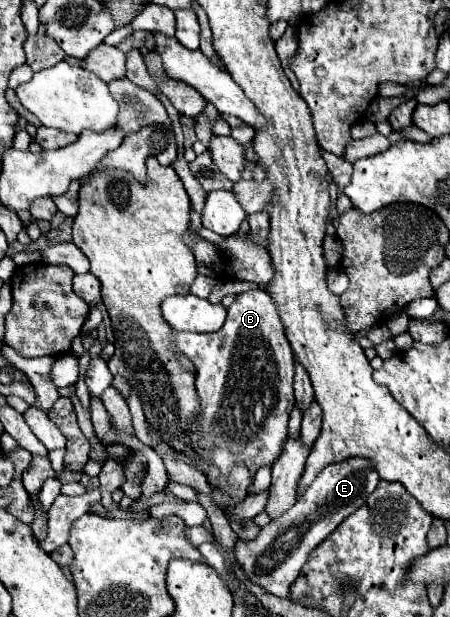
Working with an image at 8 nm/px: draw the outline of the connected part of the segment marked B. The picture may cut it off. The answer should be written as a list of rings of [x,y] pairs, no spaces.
[[[256,288],[244,294],[238,294],[234,304],[228,308],[226,324],[212,334],[192,334],[192,332],[174,332],[174,344],[196,368],[196,392],[200,400],[200,414],[190,428],[190,446],[198,452],[198,462],[190,456],[172,450],[164,440],[152,440],[156,452],[170,454],[174,460],[182,460],[188,466],[208,472],[214,464],[224,476],[232,470],[234,464],[242,462],[248,472],[256,474],[260,466],[272,466],[276,456],[280,456],[284,442],[288,438],[288,416],[294,408],[294,356],[292,348],[284,336],[284,326],[276,312],[272,298]]]

